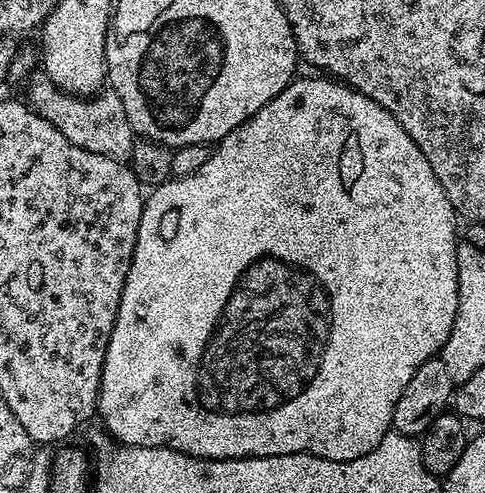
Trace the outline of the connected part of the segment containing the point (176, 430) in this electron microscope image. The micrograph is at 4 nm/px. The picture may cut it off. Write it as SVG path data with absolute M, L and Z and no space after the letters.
M299 76L299 77L296 77L296 78L295 78L295 79L294 79L294 80L292 80L292 82L290 82L290 84L289 84L289 85L287 85L287 87L285 87L285 89L283 89L283 90L282 90L282 91L281 91L281 93L280 93L280 94L278 94L278 95L277 95L277 96L273 96L273 100L269 100L269 104L265 104L265 108L261 108L261 109L260 109L260 110L259 110L259 111L258 111L258 112L257 112L257 113L255 113L255 114L254 114L254 116L252 116L252 117L251 117L251 118L250 118L250 119L249 119L249 120L245 120L245 121L244 121L244 122L243 122L243 123L241 123L241 124L240 124L240 126L238 126L238 127L237 127L237 128L233 128L233 132L229 132L229 133L228 133L228 134L227 134L227 135L225 135L225 137L224 137L224 138L222 138L222 140L220 140L220 141L219 141L219 142L218 142L218 144L217 144L217 147L216 147L216 148L215 148L215 149L212 149L212 152L211 152L211 155L210 155L210 156L209 156L209 160L205 160L205 164L202 164L202 166L201 166L201 168L200 168L200 170L199 170L199 171L195 171L195 172L193 172L193 173L192 173L192 174L191 174L191 175L185 175L185 176L183 176L183 177L172 177L172 179L171 179L171 181L170 181L170 182L166 182L166 183L165 183L165 184L161 184L161 185L160 185L160 186L156 186L156 187L154 187L154 189L152 189L152 190L151 190L151 191L150 191L150 193L148 193L148 194L147 194L147 195L146 195L146 198L145 198L145 201L144 201L144 204L143 204L143 211L142 211L142 212L141 212L141 224L140 224L140 225L139 225L139 227L138 227L138 228L137 228L137 244L136 244L136 245L135 245L135 247L134 247L134 248L133 248L133 260L132 260L132 261L131 261L131 267L130 267L130 268L129 268L129 276L128 276L128 277L127 277L127 279L126 279L126 280L125 280L125 288L124 288L124 289L123 289L123 291L122 291L122 292L121 292L121 304L120 304L120 305L119 305L119 311L118 311L118 312L117 312L117 320L116 320L116 321L115 321L115 327L114 327L114 328L113 328L113 332L112 332L112 333L111 333L111 339L110 339L110 340L109 340L109 348L108 348L108 349L107 349L107 351L106 351L106 352L105 352L105 364L104 364L104 365L103 365L103 371L102 371L102 372L101 372L101 384L100 384L100 385L99 385L99 404L98 404L98 407L97 407L97 414L98 414L98 417L99 417L99 418L100 418L100 419L101 419L101 418L102 418L102 417L103 417L103 426L102 426L102 429L103 429L103 430L104 430L104 431L106 431L106 433L108 433L108 434L110 434L110 435L111 435L111 437L112 437L112 438L114 438L114 439L115 439L115 441L116 441L116 442L118 442L118 443L120 443L120 444L122 444L122 445L124 445L124 446L140 446L140 447L141 447L141 448L153 448L153 447L154 447L154 446L168 446L168 448L169 448L169 449L170 449L170 450L176 450L176 451L177 451L177 452L181 452L181 453L182 453L182 454L188 454L188 455L189 455L189 456L193 456L193 457L194 457L194 458L260 458L260 457L261 457L261 456L281 456L281 455L282 455L282 454L312 454L312 455L313 455L313 456L317 456L317 457L318 457L318 458L324 458L324 459L325 459L325 460L337 460L337 461L338 461L338 462L348 462L348 461L349 461L349 460L357 460L357 459L358 459L358 458L360 458L360 457L361 457L361 456L365 456L365 455L366 455L366 454L368 454L368 453L369 453L369 452L373 452L373 448L377 448L377 444L381 444L381 440L382 440L382 439L383 439L383 437L385 437L385 436L386 436L386 434L387 434L387 433L389 433L389 431L390 431L390 430L391 430L391 429L392 429L392 424L391 424L391 421L392 421L392 420L393 420L393 408L397 408L397 400L401 400L401 396L402 396L402 395L403 395L403 389L404 389L404 388L405 388L405 384L409 384L409 380L413 380L413 372L417 372L417 368L418 368L418 367L419 367L419 365L420 365L420 364L422 364L422 362L424 362L424 361L425 361L425 360L429 360L429 359L430 359L430 358L434 358L434 357L436 357L436 355L438 355L438 354L439 354L439 353L440 353L440 351L442 351L442 348L443 348L443 345L444 345L444 344L445 344L445 340L449 340L449 332L450 332L450 331L451 331L451 329L452 329L452 328L453 328L453 320L454 320L454 319L455 319L455 317L456 317L456 316L457 316L457 248L458 248L458 247L459 247L459 242L458 242L458 241L457 241L457 237L456 237L456 238L455 238L455 222L456 222L456 223L457 223L457 215L456 215L456 212L455 212L455 209L454 209L454 208L453 208L453 204L449 204L449 200L448 200L448 199L447 199L447 197L446 197L446 196L445 196L445 188L441 188L441 180L437 180L437 176L433 176L433 175L432 175L432 174L431 174L431 169L430 169L430 168L429 168L429 160L425 160L425 152L421 152L421 148L417 148L417 144L413 144L413 140L412 140L412 139L411 139L411 137L410 137L410 136L409 136L409 132L405 132L405 128L401 128L401 124L397 124L397 120L396 120L396 119L395 119L395 117L393 117L393 116L392 116L392 114L391 114L391 113L390 113L390 112L388 112L388 111L387 111L387 110L386 110L386 109L385 109L385 108L381 108L381 104L377 104L377 103L376 103L376 102L375 102L375 101L373 101L373 99L371 99L371 98L370 98L370 97L369 97L369 96L365 96L365 95L364 95L364 94L362 94L362 92L361 92L361 91L360 91L360 90L354 90L354 88L353 88L353 87L352 87L352 86L349 86L349 85L346 85L346 84L344 84L344 83L342 83L342 82L340 82L340 81L338 81L338 80L332 80L332 79L331 79L331 78L330 78L330 77L327 77L327 76L314 76L314 77L312 77L312 78L302 78L302 77L300 77L300 76Z

